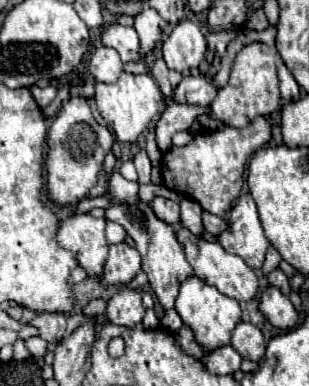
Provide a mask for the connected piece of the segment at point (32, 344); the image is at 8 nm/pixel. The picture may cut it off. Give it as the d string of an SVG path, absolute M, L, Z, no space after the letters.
M34 336L34 338L28 338L28 340L26 340L26 348L28 348L28 352L30 352L34 358L42 360L42 358L44 358L44 354L46 354L48 344L46 344L46 340L42 340L42 338Z

